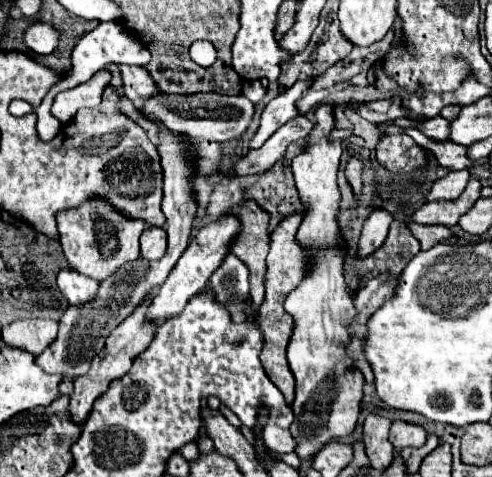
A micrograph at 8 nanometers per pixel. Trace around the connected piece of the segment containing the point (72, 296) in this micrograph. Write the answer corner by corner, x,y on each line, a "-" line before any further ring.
61,268
61,272
57,274
57,286
61,288
69,304
83,304
97,294
99,282
89,276
81,276
73,268

